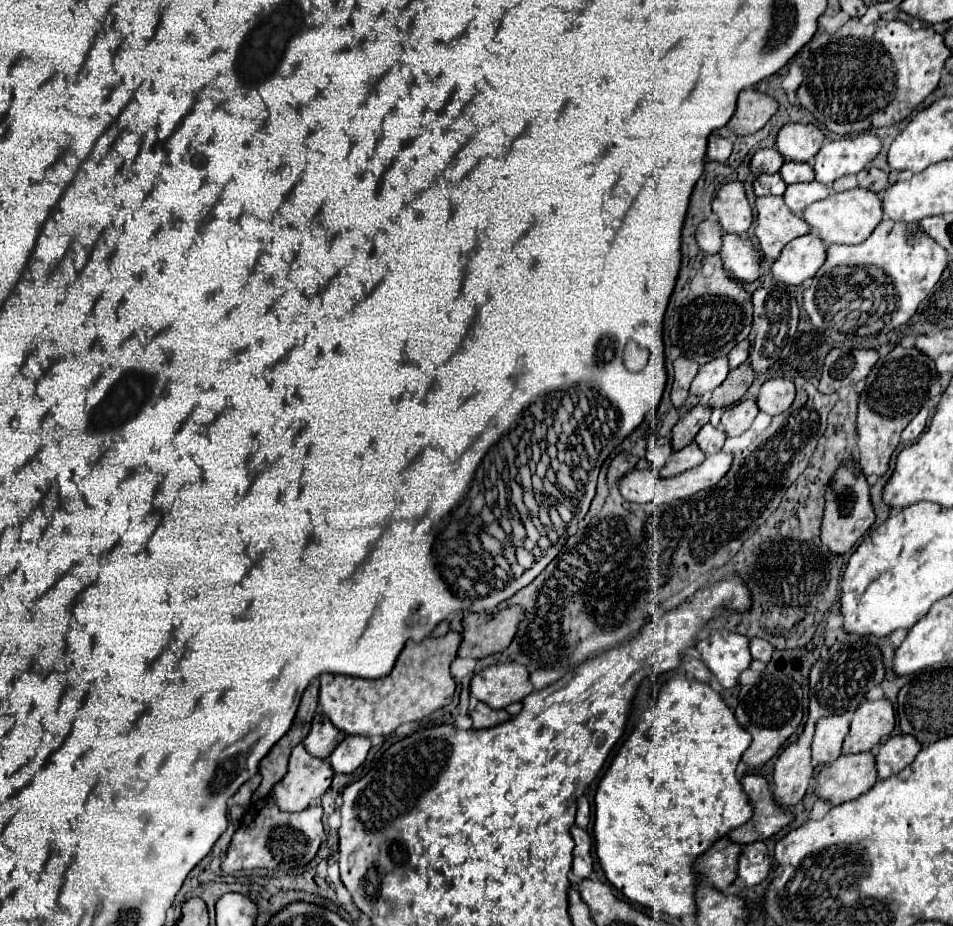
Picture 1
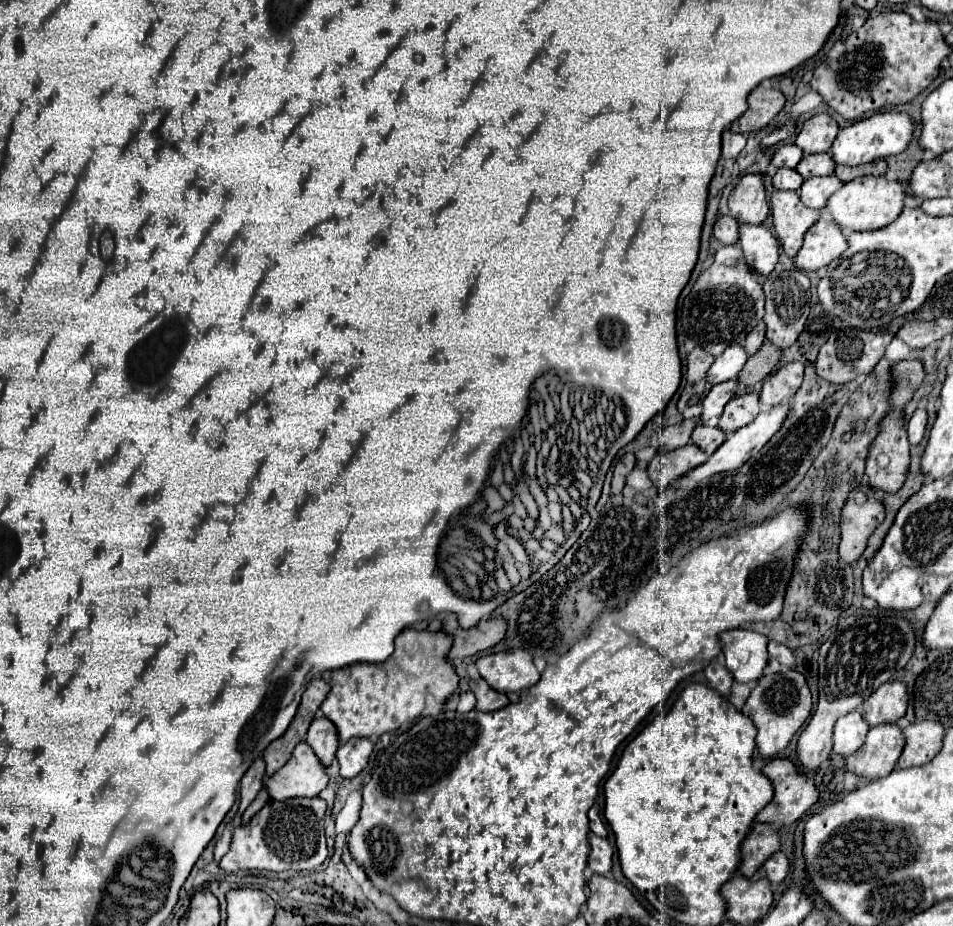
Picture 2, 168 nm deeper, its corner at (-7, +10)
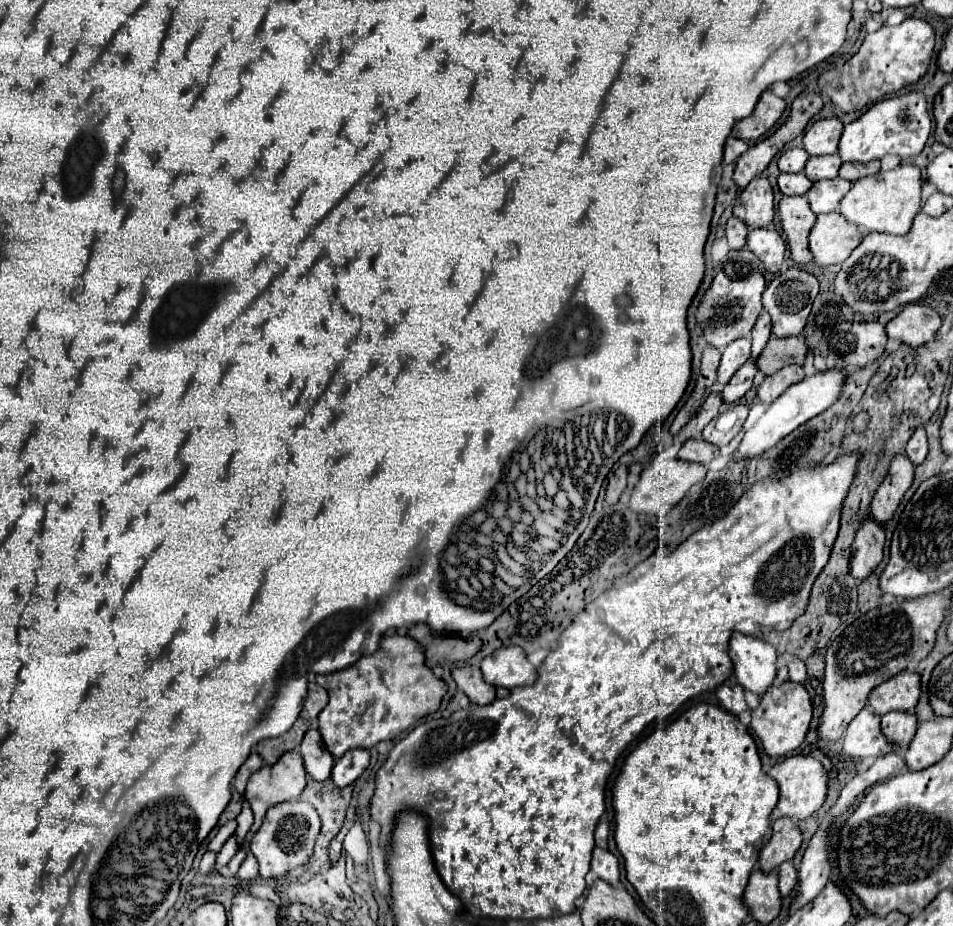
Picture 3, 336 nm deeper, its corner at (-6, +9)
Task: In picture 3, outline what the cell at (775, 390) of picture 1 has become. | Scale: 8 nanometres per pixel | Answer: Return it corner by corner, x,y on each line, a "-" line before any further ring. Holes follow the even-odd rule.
798,364
784,366
784,368
778,370
776,374
764,378
764,382
762,382
760,388
758,388
758,398
770,404
770,402
774,402
786,388
790,388
790,386
796,384
796,382
800,382
802,378
804,378
802,366
798,366

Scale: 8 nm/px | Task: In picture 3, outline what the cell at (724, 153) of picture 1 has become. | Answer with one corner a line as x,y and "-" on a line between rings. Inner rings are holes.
728,136
726,146
724,146
724,162
726,164
734,162
742,152
746,152
746,142
744,140
738,140
734,136

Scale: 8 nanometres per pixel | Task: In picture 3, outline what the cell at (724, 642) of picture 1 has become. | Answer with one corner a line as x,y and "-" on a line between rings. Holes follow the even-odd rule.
734,632
730,638
734,676
744,690
750,690
758,696
768,690
776,676
776,656
776,650
756,636

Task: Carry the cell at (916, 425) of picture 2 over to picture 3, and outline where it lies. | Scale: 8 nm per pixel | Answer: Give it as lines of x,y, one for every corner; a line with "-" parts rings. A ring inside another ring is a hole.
916,428
914,436
910,436
908,444
906,444
906,456
914,462
920,464
928,454
928,442
926,442
926,430
924,428

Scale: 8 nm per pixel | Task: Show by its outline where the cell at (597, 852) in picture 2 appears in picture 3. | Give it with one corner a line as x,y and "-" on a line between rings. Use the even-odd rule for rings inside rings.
594,848
590,865
590,874
594,875
594,880
602,879
612,886
618,886
618,878
620,878
620,868
618,868
618,858
614,854
610,854
608,850
602,848

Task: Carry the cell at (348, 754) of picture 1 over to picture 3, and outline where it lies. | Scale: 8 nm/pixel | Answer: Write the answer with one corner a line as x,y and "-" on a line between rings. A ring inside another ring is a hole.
354,748
348,750
332,768
332,780
338,788
344,788
352,784
368,766
370,762
370,752
364,748

